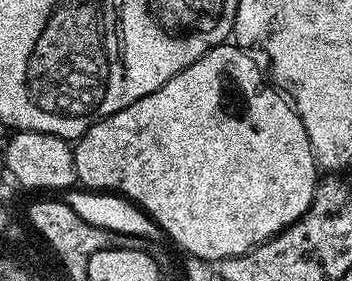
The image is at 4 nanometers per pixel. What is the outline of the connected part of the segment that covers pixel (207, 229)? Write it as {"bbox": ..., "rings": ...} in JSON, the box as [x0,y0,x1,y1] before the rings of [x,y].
{"bbox":[72,44,318,264],"rings":[[[235,44],[216,46],[198,60],[194,60],[190,68],[182,68],[178,76],[166,80],[166,84],[162,84],[158,92],[150,92],[150,96],[134,100],[134,104],[122,108],[122,112],[114,112],[102,121],[95,122],[74,142],[72,155],[79,185],[89,191],[115,192],[131,199],[164,230],[169,239],[172,237],[185,250],[185,255],[204,258],[213,264],[250,252],[255,246],[270,241],[275,234],[281,234],[310,208],[318,181],[318,167],[316,158],[312,155],[310,140],[306,136],[306,128],[302,128],[302,120],[296,115],[296,107],[269,81],[262,66],[260,71],[259,64],[252,58],[255,57],[249,51]]]}

